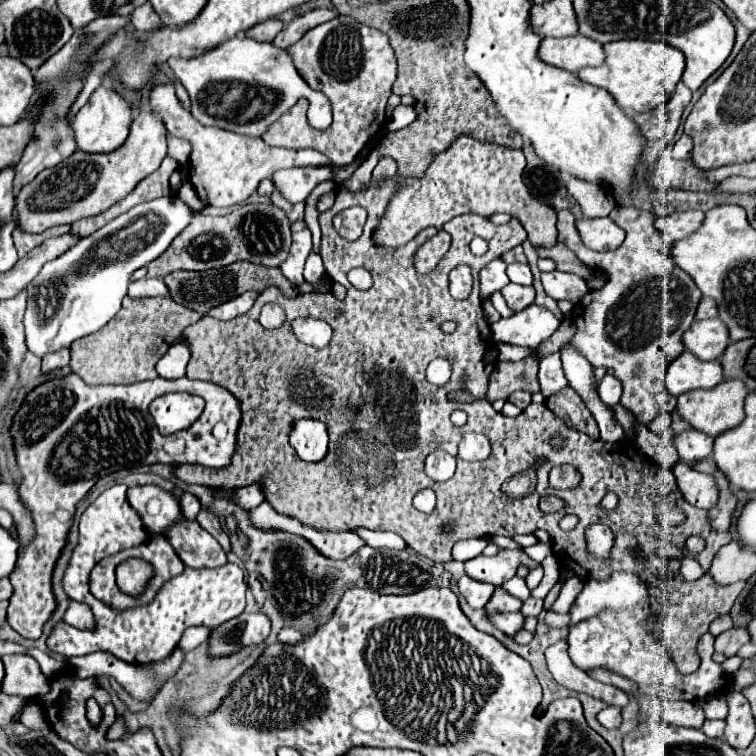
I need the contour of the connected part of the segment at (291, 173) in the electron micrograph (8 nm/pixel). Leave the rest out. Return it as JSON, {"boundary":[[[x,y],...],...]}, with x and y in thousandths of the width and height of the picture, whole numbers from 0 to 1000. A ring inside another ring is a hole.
{"boundary":[[[423,218],[423,221],[386,221],[386,224],[373,224],[362,229],[360,239],[365,250],[384,266],[394,269],[402,266],[410,253],[426,242],[426,239],[439,239],[439,218]]]}

